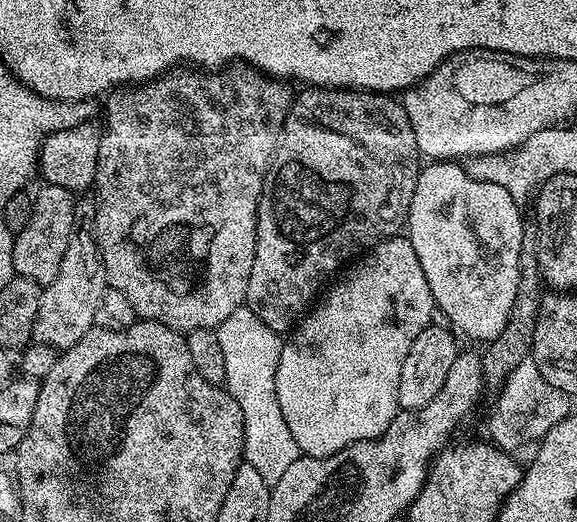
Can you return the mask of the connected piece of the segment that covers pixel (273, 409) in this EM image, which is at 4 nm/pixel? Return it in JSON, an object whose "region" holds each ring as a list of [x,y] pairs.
{"region":[[[246,307],[233,311],[229,319],[217,326],[217,332],[221,339],[221,352],[225,354],[225,388],[233,395],[233,399],[237,399],[237,407],[241,407],[241,415],[245,419],[243,456],[246,464],[253,466],[267,485],[275,485],[277,479],[285,475],[285,470],[301,456],[297,439],[293,439],[293,431],[289,431],[289,423],[285,423],[285,415],[281,415],[281,403],[277,403],[275,376],[281,348],[280,334],[265,327],[265,323],[261,323],[261,319],[257,319],[257,315],[253,315],[253,311]]]}

